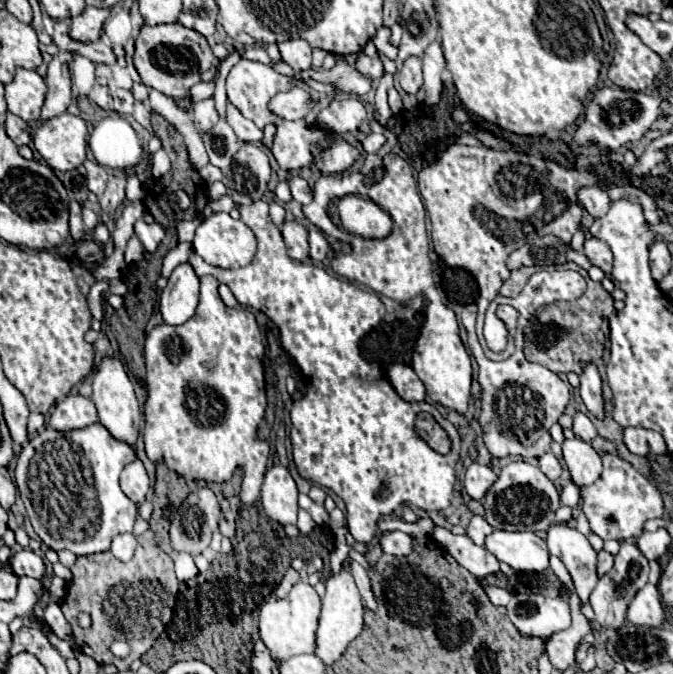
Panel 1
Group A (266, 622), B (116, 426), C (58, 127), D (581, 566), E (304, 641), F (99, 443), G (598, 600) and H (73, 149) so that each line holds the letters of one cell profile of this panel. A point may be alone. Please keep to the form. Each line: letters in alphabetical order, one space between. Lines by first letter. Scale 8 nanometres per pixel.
A E
B
C H
D
F
G

